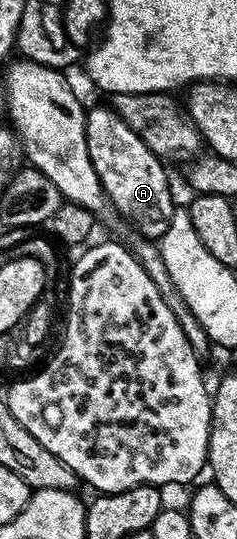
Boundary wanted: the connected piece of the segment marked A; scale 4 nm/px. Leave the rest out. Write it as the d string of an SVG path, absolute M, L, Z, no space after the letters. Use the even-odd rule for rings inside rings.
M108 104L97 105L86 112L85 130L91 163L116 216L130 217L142 238L161 238L168 231L175 212L169 177L165 174L166 162L155 156L151 147L147 147L147 143L143 143L143 139L135 135L135 131L131 131L131 127L127 127L127 123L123 123L121 116Z

